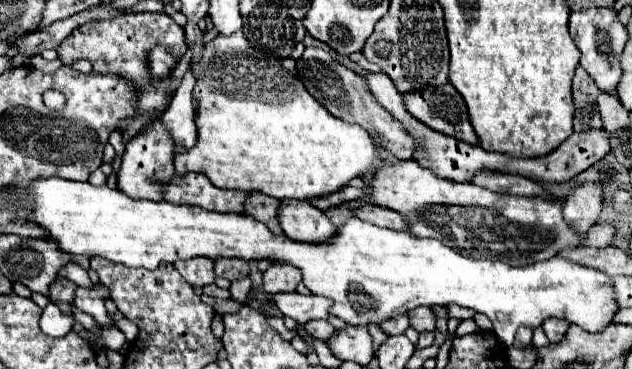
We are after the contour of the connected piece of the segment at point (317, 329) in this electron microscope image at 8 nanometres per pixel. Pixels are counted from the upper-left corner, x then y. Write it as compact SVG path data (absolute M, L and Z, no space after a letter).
M312 320L304 324L304 330L316 338L316 340L328 340L332 334L336 334L336 330L326 322L326 320Z

